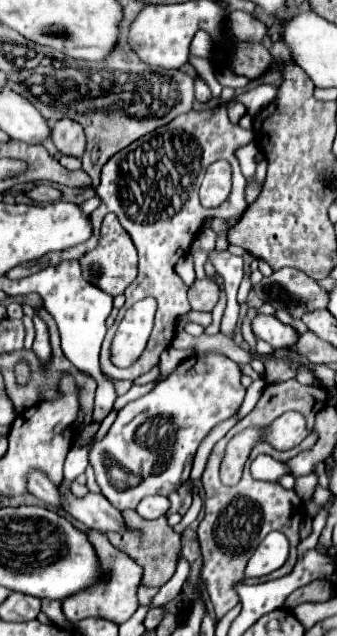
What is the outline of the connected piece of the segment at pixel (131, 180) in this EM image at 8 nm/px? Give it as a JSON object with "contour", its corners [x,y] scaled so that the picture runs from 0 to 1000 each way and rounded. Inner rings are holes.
{"contour":[[[777,131],[754,140],[736,140],[730,146],[688,153],[682,159],[647,162],[641,168],[611,168],[599,175],[570,171],[546,181],[528,181],[516,190],[475,200],[469,206],[451,206],[445,212],[404,219],[398,225],[386,225],[386,231],[332,244],[315,253],[315,259],[303,263],[303,285],[285,297],[285,303],[303,310],[303,322],[267,338],[273,354],[279,354],[279,366],[297,366],[303,344],[320,332],[344,335],[362,357],[374,357],[374,363],[386,366],[386,373],[409,392],[409,404],[415,404],[409,436],[398,439],[398,445],[386,445],[374,451],[374,461],[368,461],[374,476],[356,486],[356,492],[368,495],[374,486],[386,486],[404,473],[415,473],[427,467],[457,467],[469,476],[445,539],[433,542],[433,552],[409,561],[409,568],[392,571],[386,577],[356,580],[356,577],[338,577],[338,571],[326,571],[326,539],[338,533],[338,520],[350,517],[350,511],[338,508],[320,517],[315,533],[303,539],[303,555],[297,555],[297,574],[315,590],[326,590],[338,596],[398,599],[421,586],[445,583],[469,571],[475,555],[510,539],[516,520],[522,520],[516,517],[522,498],[564,489],[564,480],[552,470],[558,451],[516,426],[516,417],[528,414],[534,404],[558,401],[558,392],[611,344],[623,344],[623,341],[659,341],[659,344],[706,341],[706,338],[718,338],[718,332],[736,322],[724,313],[730,281],[712,269],[712,256],[700,250],[700,234],[736,228],[754,219],[754,209],[724,206],[718,200],[682,193],[677,162],[706,159],[736,171],[736,178],[748,184],[760,184],[783,168],[795,168],[819,156],[819,149],[825,149],[825,134]],[[647,250],[671,250],[688,259],[688,300],[682,300],[682,310],[653,325],[611,329],[593,319],[588,297],[599,291],[611,266]]]}

